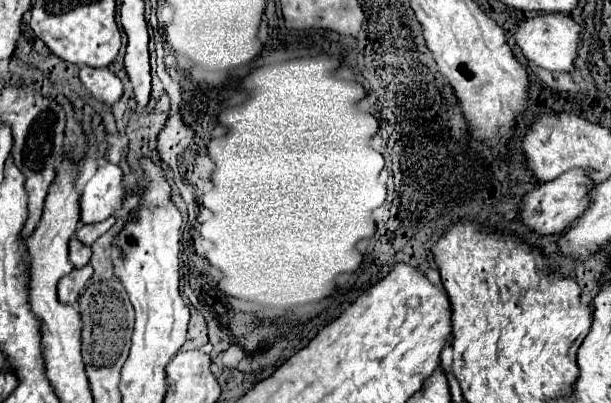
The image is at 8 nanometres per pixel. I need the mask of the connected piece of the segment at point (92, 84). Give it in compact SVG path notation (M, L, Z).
M85 65L85 67L81 67L79 77L81 77L81 83L87 87L87 91L93 97L97 97L109 105L117 103L119 97L123 95L123 85L121 85L119 77L113 71L109 71L107 67L95 69L95 67Z

